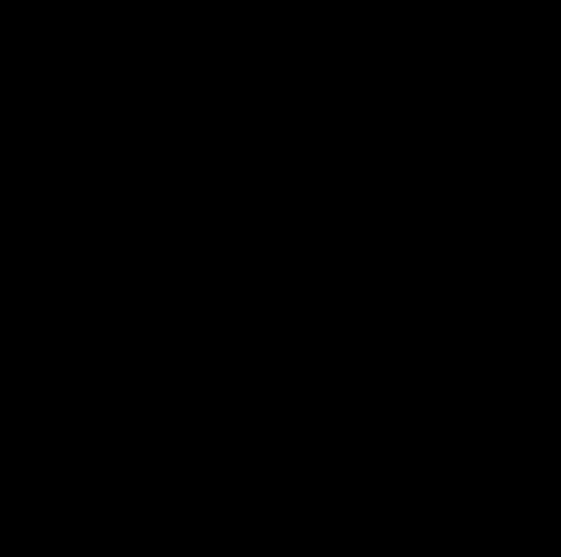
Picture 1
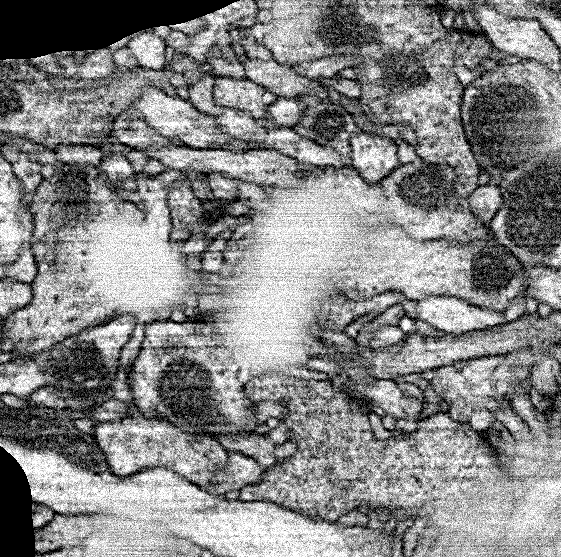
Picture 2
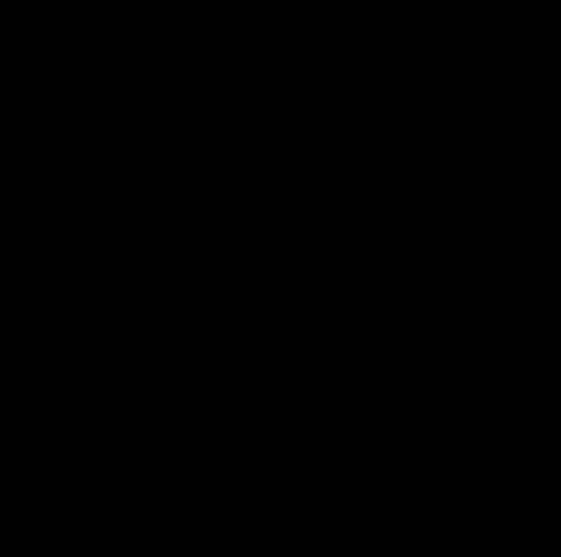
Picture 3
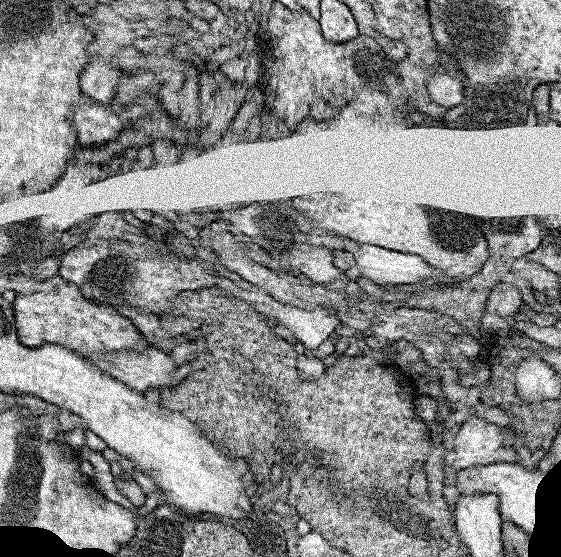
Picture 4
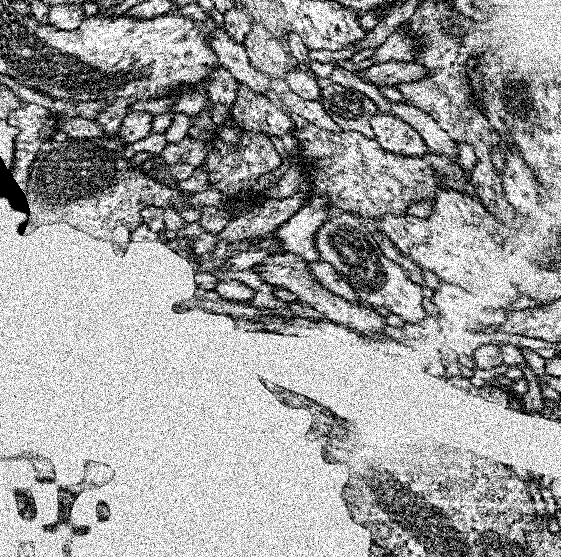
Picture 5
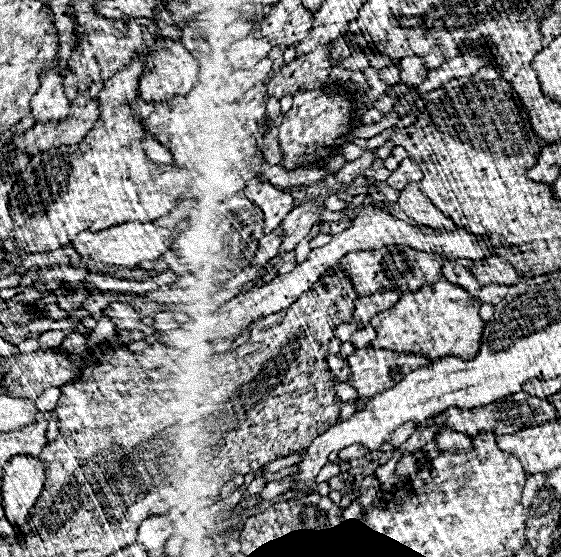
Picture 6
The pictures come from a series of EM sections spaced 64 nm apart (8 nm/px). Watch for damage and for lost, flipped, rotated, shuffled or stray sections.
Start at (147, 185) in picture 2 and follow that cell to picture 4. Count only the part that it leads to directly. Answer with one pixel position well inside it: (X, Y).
(111, 29)

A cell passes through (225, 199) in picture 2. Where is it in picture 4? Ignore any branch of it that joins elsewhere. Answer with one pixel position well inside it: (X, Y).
(204, 9)

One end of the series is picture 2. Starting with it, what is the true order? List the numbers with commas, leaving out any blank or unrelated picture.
2, 4, 5, 6

